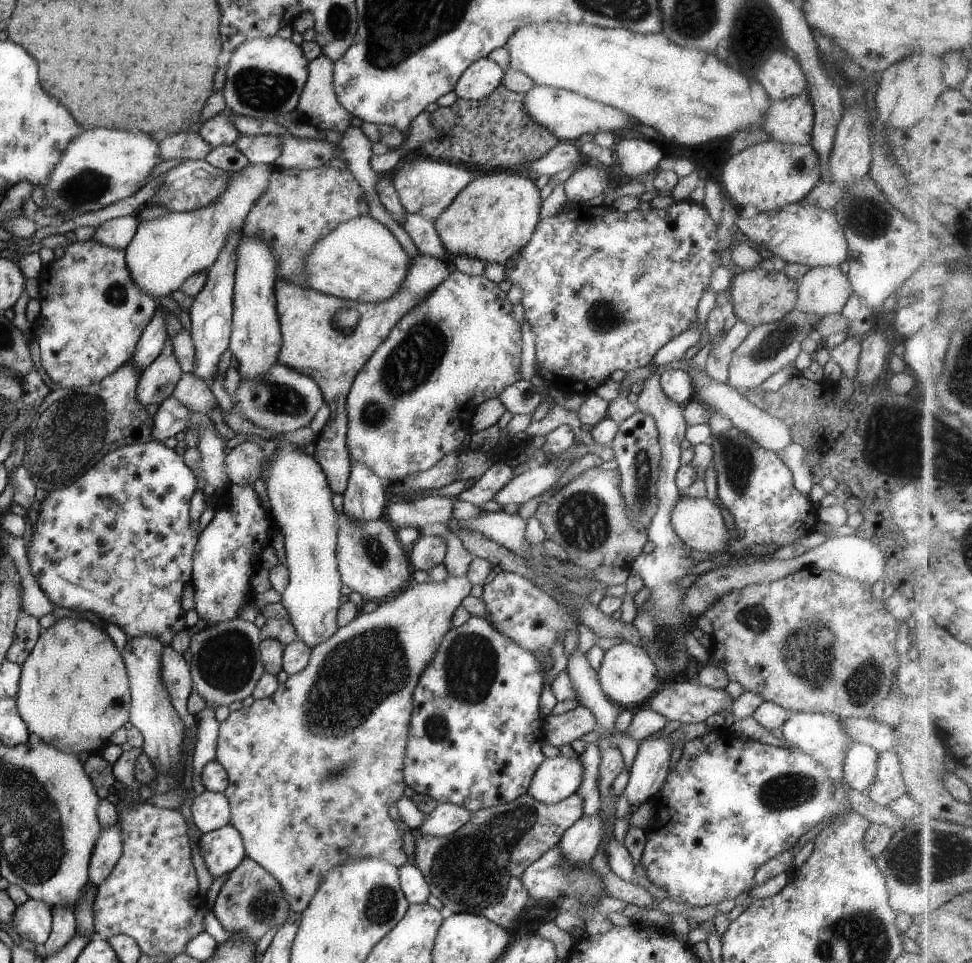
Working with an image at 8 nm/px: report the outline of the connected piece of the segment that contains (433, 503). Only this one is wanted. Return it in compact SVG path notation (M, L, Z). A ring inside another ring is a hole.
M426 496L393 503L385 507L383 517L397 534L404 527L416 532L426 524L444 523L451 517L454 498Z

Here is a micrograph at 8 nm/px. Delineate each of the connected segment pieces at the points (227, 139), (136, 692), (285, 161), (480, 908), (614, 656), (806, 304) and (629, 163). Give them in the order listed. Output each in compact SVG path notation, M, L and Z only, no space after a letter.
M228 110L217 112L215 116L200 122L198 133L211 148L219 145L229 145L235 141L238 132L231 122L231 113Z
M145 634L145 636L129 637L120 655L129 680L129 724L135 726L141 733L142 752L151 762L153 769L167 774L169 770L173 770L177 766L177 760L179 760L179 754L181 754L184 729L181 719L169 702L167 689L163 688L161 682L159 658L161 658L163 647L163 644L157 638Z
M281 134L281 152L277 158L277 168L297 168L297 170L317 169L335 156L336 144L326 140L299 140L294 135Z
M527 793L500 805L473 811L467 822L447 836L419 836L413 846L413 864L420 870L429 892L443 904L445 914L475 914L497 924L506 931L514 932L526 920L523 913L530 902L527 890L521 884L521 874L551 846L558 844L561 835L583 815L583 800L573 793L553 804L537 802Z
M625 641L607 647L601 659L601 666L597 669L597 680L605 696L622 709L626 709L626 706L642 706L662 682L653 659L646 651Z
M838 266L811 268L796 283L798 308L819 317L840 313L852 292L847 275Z
M620 138L611 148L614 158L627 177L649 172L664 156L661 144L641 138Z

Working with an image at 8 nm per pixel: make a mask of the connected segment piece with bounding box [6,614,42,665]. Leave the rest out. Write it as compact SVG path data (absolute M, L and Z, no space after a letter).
M21 614L16 620L13 642L8 648L6 659L21 665L33 648L38 634L42 631L37 623L38 619L31 615Z

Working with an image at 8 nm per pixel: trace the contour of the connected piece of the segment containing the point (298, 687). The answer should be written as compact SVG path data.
M445 576L441 582L420 582L419 584L409 582L403 590L387 596L386 599L377 602L377 608L368 614L359 613L351 622L345 626L338 627L325 642L310 648L308 663L303 670L288 676L285 682L278 683L275 692L267 698L254 700L250 706L242 706L238 710L230 712L219 723L217 730L217 745L214 759L221 763L227 774L227 788L222 792L229 803L230 824L240 832L244 852L247 857L254 860L267 870L281 886L285 900L289 902L289 919L291 914L302 914L307 908L309 900L313 898L315 890L319 888L325 874L341 866L347 860L353 858L377 858L385 860L387 864L399 868L407 862L407 856L401 850L401 838L393 820L388 815L388 808L394 806L395 802L402 797L402 790L405 788L403 782L403 752L407 744L407 728L411 718L411 692L417 684L417 678L421 676L427 662L433 658L439 642L443 635L451 627L451 616L461 600L469 594L471 584L463 576Z

